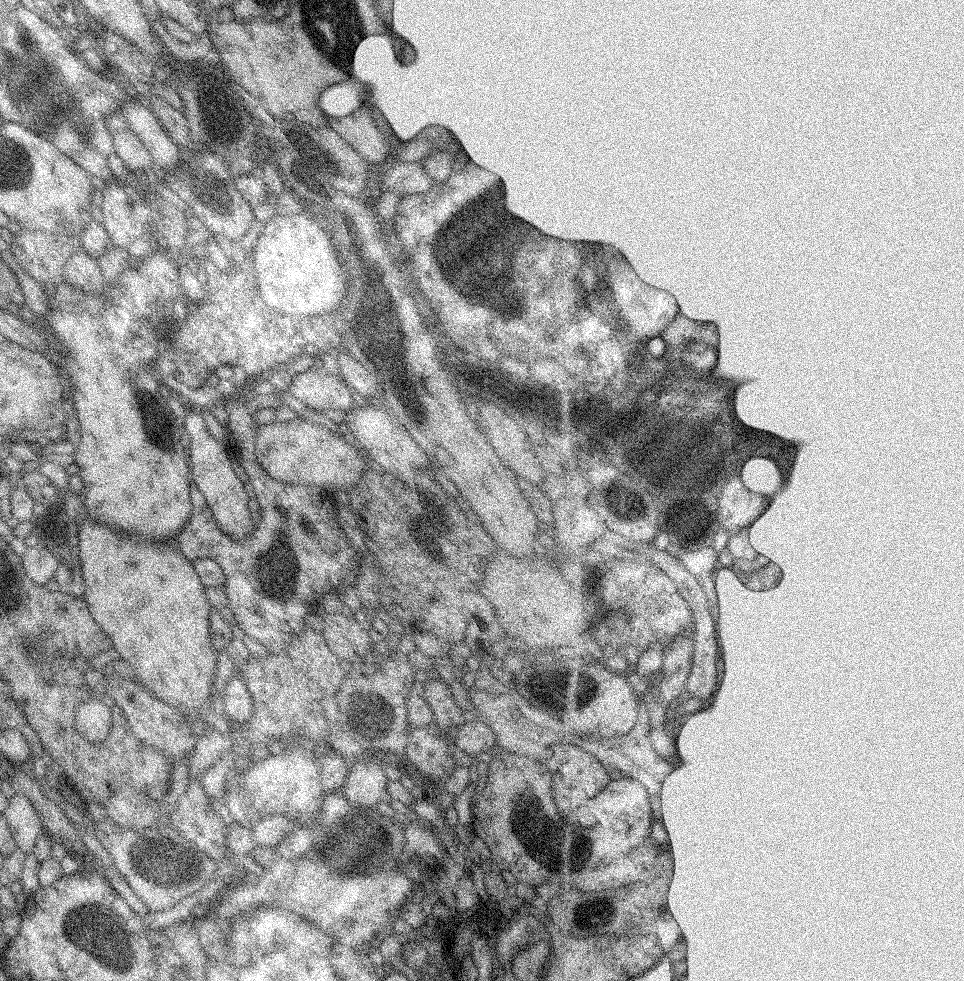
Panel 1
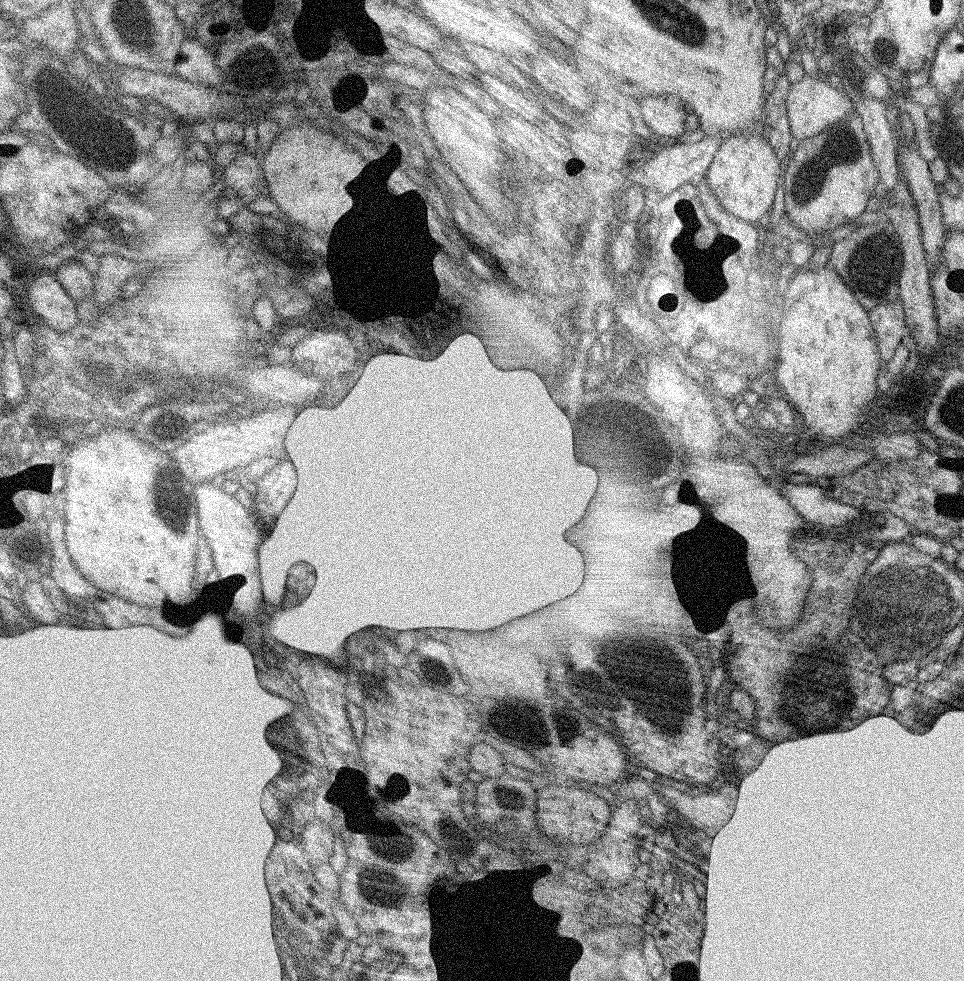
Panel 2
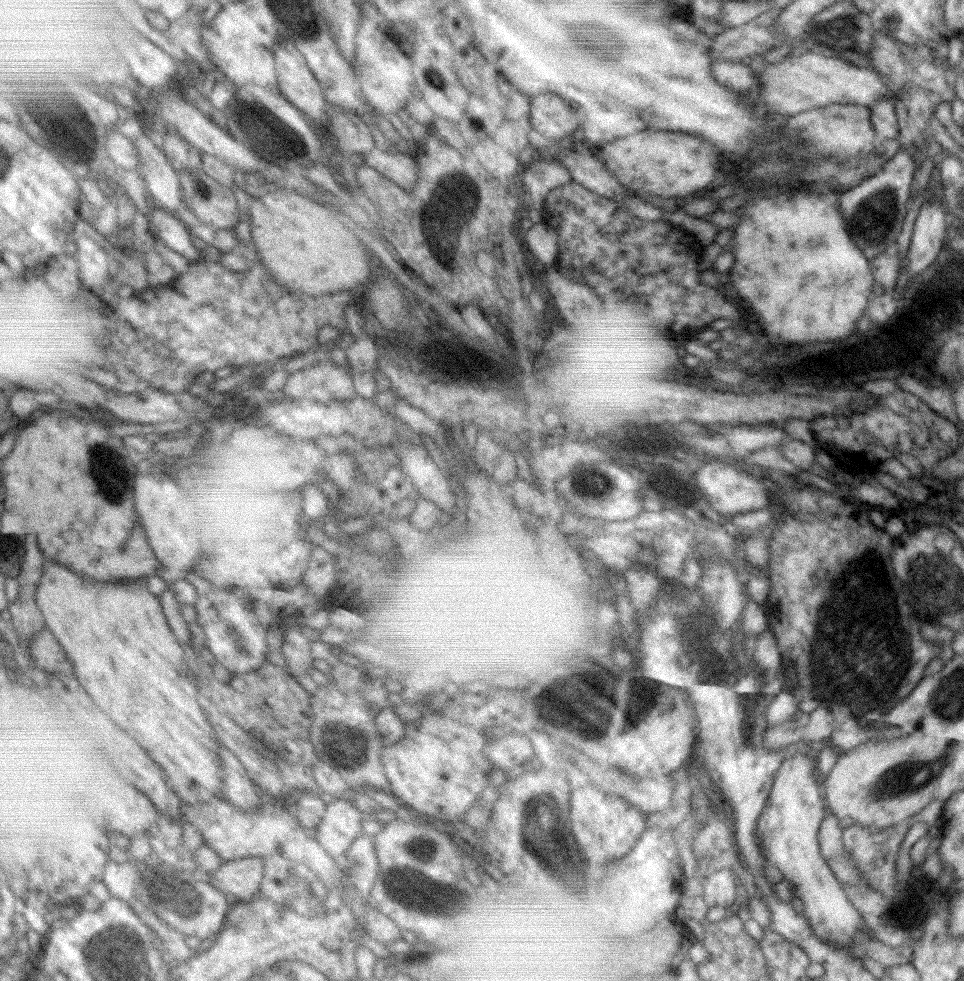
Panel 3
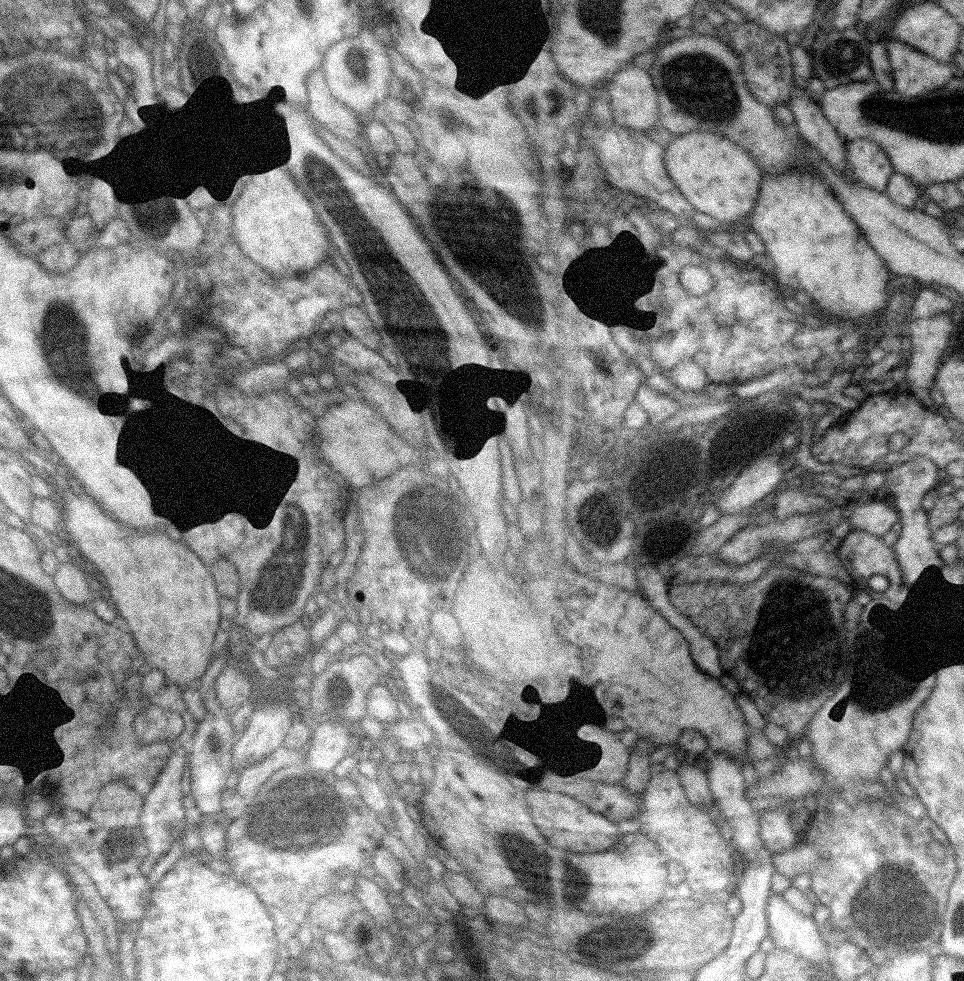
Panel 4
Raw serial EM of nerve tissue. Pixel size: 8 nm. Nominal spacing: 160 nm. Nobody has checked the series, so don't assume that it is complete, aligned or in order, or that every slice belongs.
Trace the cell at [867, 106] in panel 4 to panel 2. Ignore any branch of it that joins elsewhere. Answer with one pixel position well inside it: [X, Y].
[810, 107]

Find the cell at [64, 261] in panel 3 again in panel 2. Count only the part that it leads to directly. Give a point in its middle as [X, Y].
[74, 277]

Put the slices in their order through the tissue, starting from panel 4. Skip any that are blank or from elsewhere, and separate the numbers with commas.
4, 1, 3, 2

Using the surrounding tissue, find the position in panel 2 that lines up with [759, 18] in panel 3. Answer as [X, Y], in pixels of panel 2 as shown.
[796, 33]

